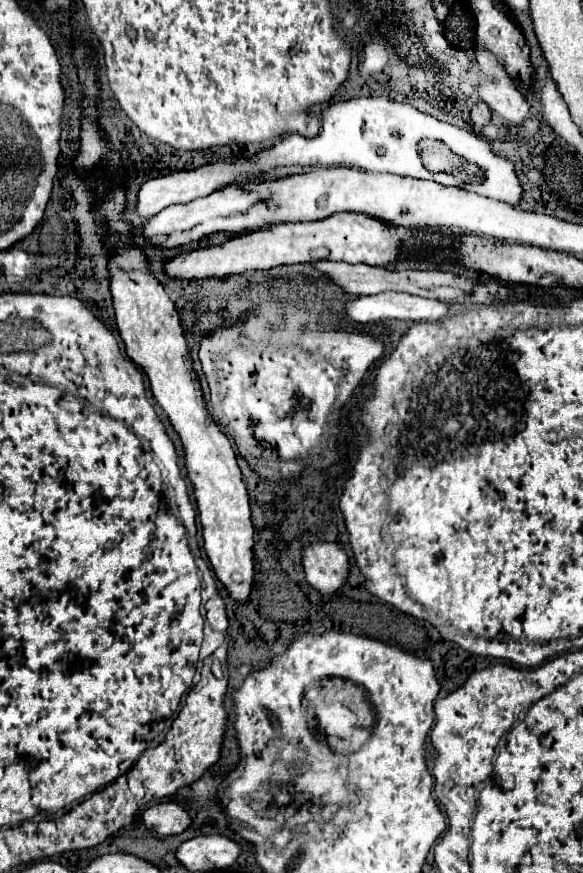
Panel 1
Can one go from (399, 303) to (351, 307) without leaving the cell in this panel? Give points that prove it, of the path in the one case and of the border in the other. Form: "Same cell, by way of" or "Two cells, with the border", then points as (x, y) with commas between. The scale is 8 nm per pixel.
Same cell, by way of (375, 307)

